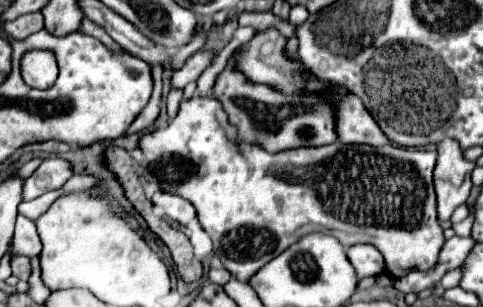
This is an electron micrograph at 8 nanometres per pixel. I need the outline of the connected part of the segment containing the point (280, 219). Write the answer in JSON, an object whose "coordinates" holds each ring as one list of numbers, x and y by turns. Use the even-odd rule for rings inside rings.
{"coordinates":[[208,94,204,98,192,96,190,100,182,100,178,116,168,126,140,136,140,150,144,152,142,168,146,174,152,174,160,182,162,190,184,196,194,204,202,228,214,242,216,256,240,282,248,282,262,266,284,252,294,242,294,234,306,224,366,234,366,238,370,238,370,242,382,252,386,272,394,278,400,278,406,270,430,270,438,262,444,234,436,218,436,196,432,184,436,149,328,144,270,154,258,144,238,140,236,128,228,122,228,114,222,104],[180,166,186,166,186,174,180,174]]}

